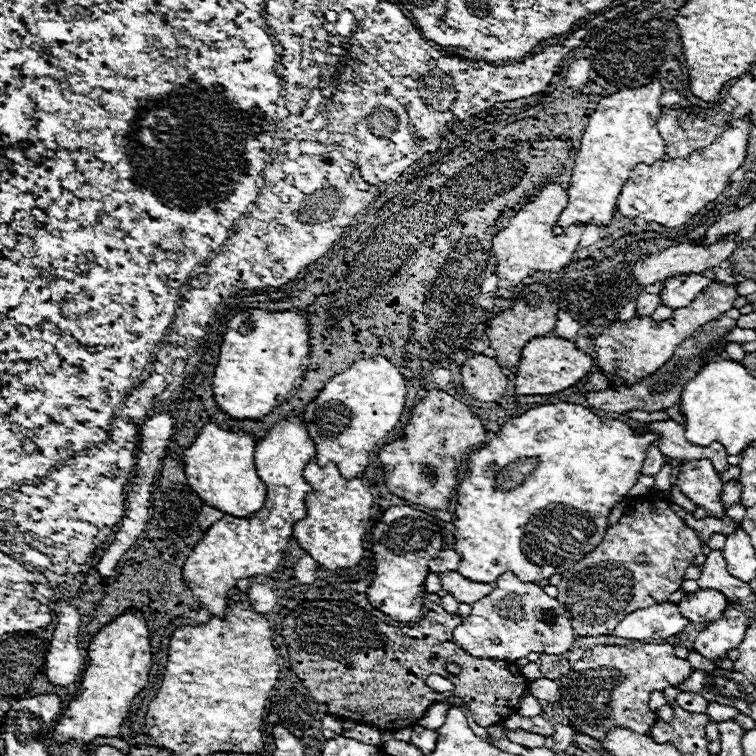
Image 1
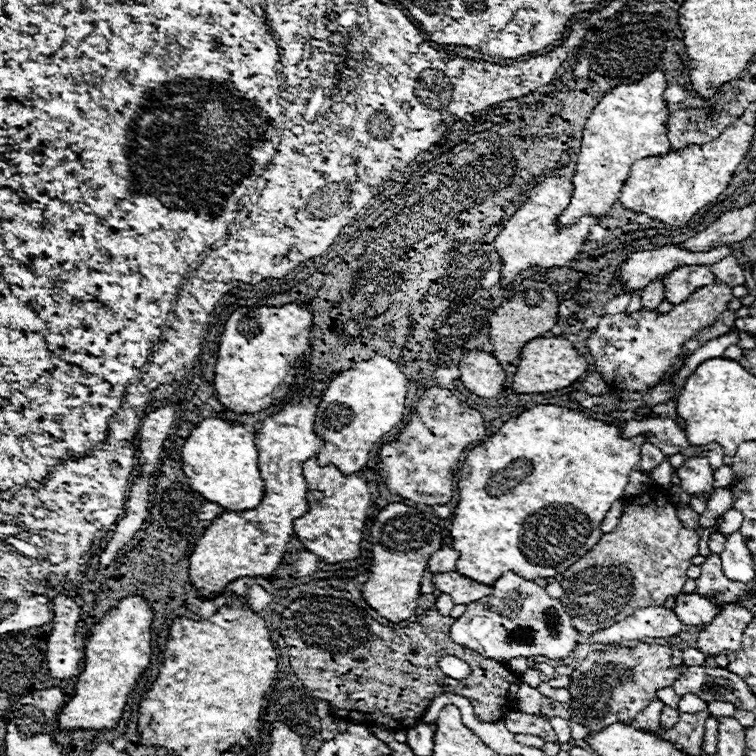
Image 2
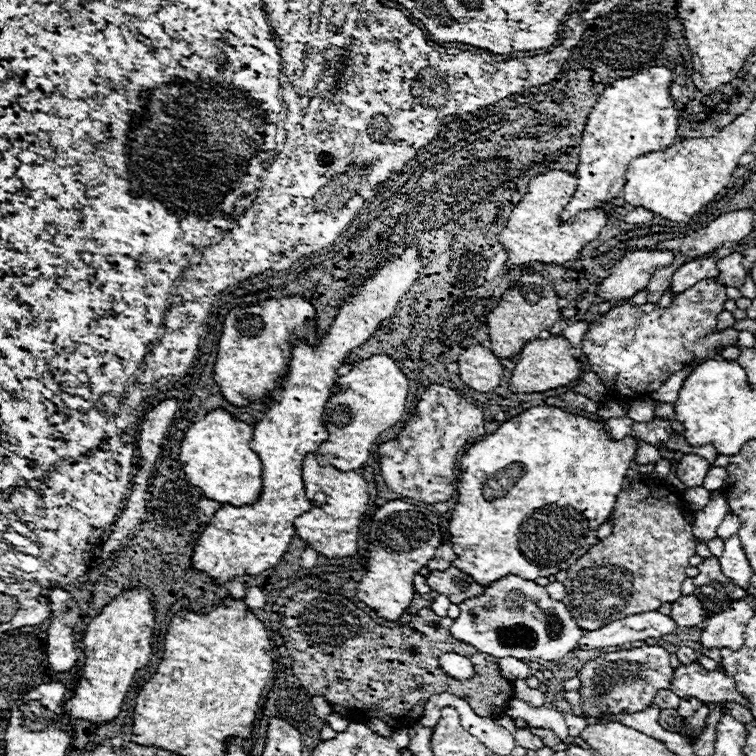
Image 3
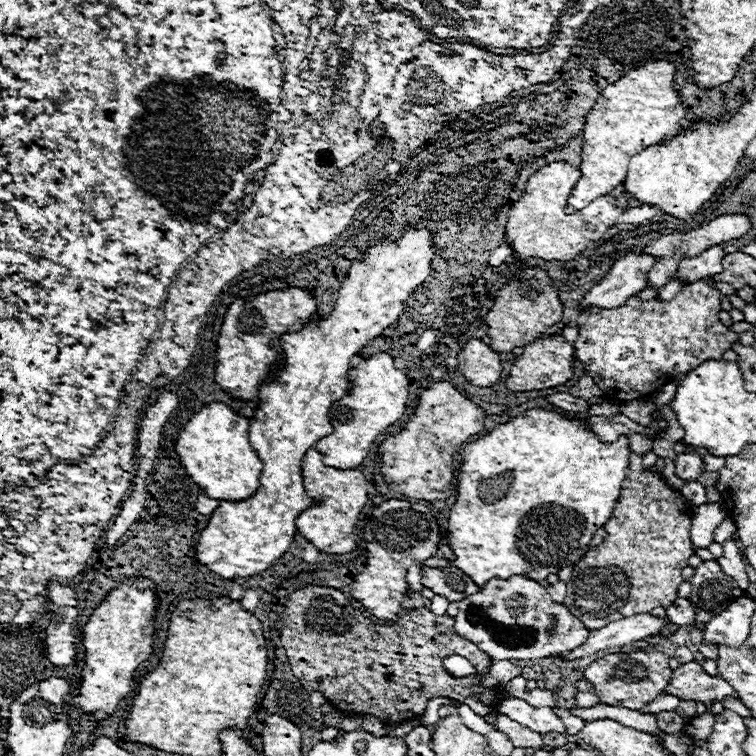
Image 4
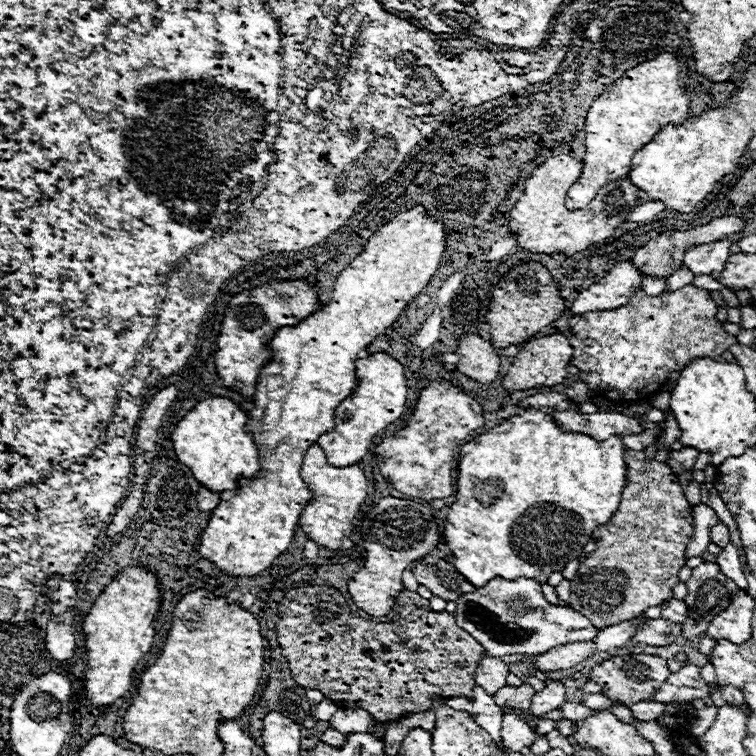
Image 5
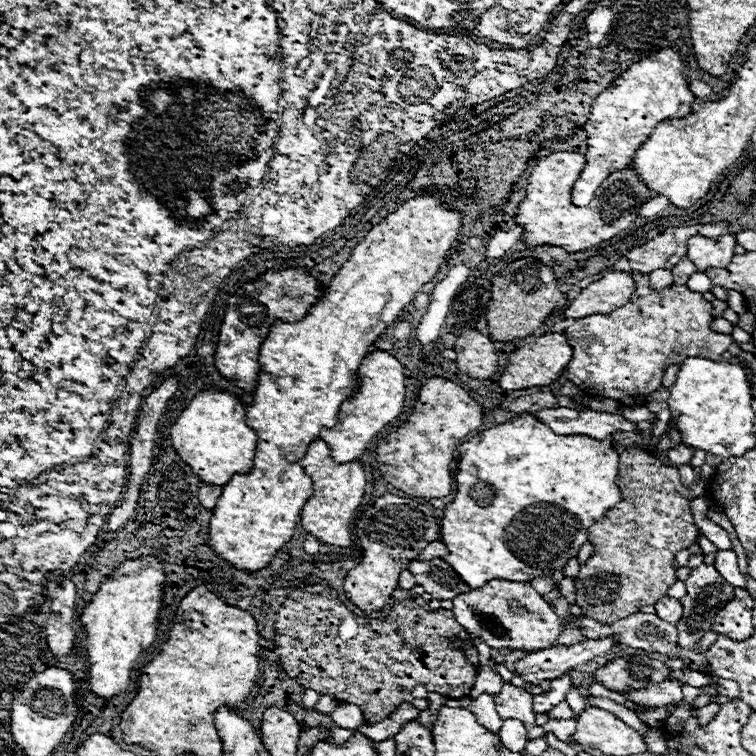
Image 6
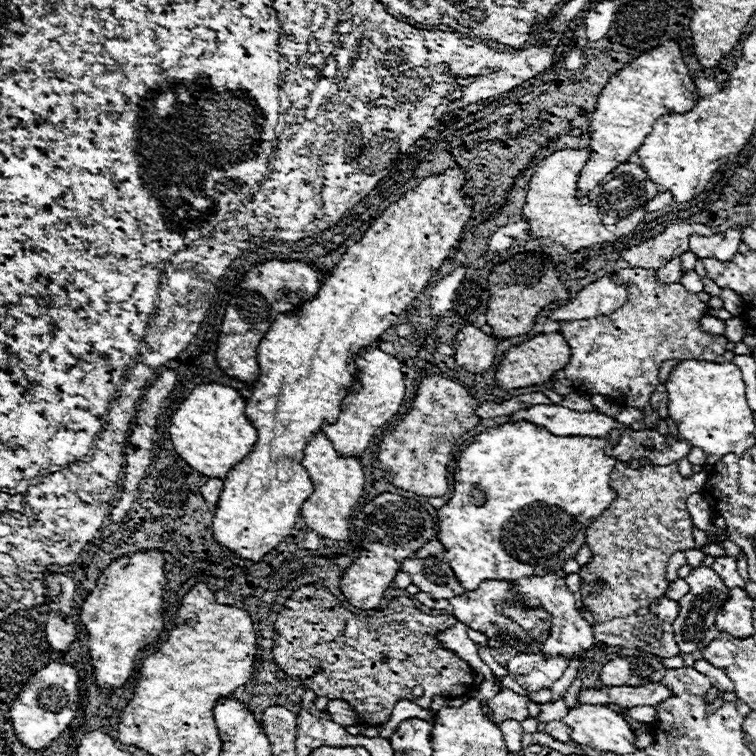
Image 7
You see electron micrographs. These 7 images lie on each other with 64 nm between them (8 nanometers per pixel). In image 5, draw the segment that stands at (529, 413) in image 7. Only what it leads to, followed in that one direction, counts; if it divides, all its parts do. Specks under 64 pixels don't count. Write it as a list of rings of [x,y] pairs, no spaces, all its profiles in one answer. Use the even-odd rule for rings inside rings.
[[[552,410],[552,414],[554,414],[554,420],[558,420],[558,424],[562,424],[564,430],[588,434],[598,442],[604,442],[616,434],[622,436],[622,434],[640,434],[642,432],[642,426],[638,420],[618,414],[618,412],[580,414],[580,412]]]

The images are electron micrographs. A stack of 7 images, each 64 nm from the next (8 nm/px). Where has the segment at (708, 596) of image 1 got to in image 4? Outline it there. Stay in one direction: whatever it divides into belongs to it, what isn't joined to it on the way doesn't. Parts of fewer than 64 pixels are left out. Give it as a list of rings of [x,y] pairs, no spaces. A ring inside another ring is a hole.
[[[678,598],[666,608],[666,618],[676,626],[692,626],[696,618],[694,604],[688,598]]]

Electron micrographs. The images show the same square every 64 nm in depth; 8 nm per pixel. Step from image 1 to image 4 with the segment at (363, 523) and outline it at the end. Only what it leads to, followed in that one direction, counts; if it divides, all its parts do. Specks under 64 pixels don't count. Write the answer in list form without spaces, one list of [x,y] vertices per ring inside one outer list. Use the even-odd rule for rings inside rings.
[[[310,448],[302,460],[302,478],[306,494],[314,500],[312,508],[302,512],[296,520],[298,532],[326,554],[348,554],[356,550],[354,528],[362,508],[368,502],[368,482],[360,470],[338,470],[322,464],[320,452]]]

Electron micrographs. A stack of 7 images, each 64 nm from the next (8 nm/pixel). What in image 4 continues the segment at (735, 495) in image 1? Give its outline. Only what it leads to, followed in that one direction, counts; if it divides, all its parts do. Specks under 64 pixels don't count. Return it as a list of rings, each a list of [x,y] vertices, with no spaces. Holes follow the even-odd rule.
[[[708,502],[692,510],[692,544],[694,548],[706,548],[712,544],[712,536],[716,526],[726,518],[720,504]]]

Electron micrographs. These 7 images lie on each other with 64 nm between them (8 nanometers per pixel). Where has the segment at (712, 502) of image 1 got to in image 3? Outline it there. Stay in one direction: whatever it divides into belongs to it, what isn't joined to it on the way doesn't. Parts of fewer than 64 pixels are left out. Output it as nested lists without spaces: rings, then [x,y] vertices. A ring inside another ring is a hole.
[[[686,454],[676,466],[676,476],[682,480],[686,488],[696,488],[704,484],[708,470],[710,470],[710,464],[704,458],[696,454]]]

